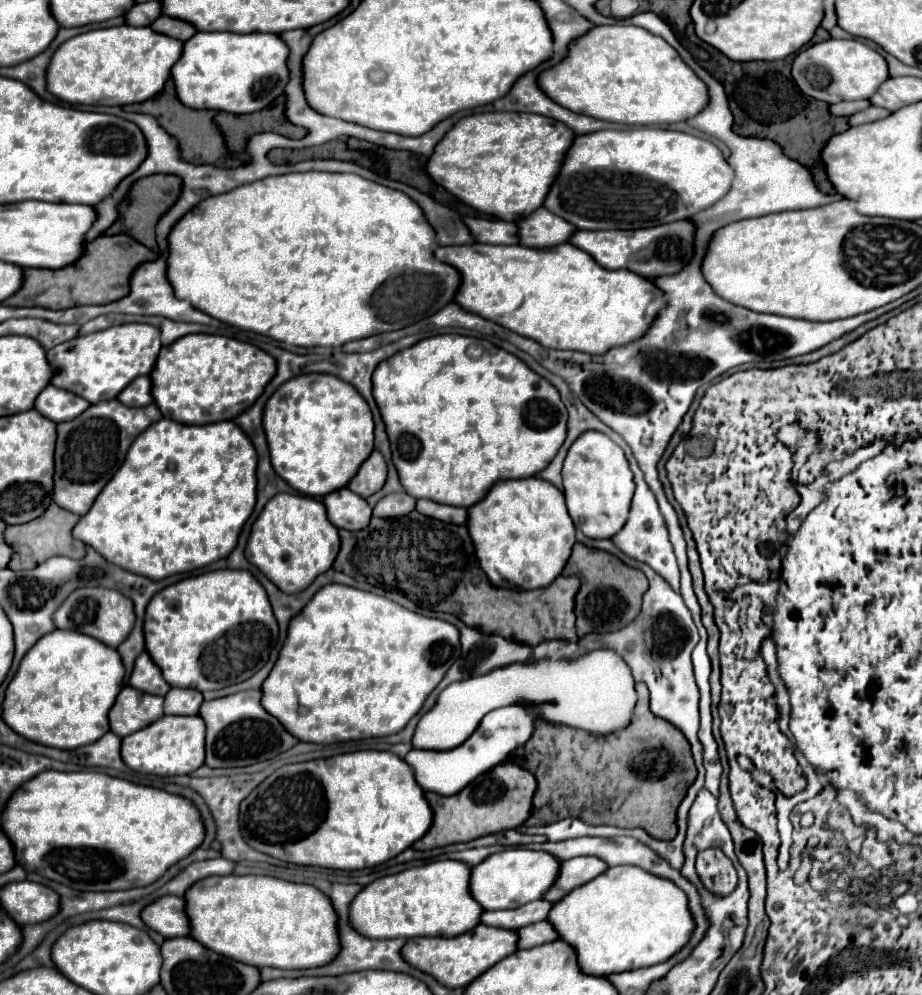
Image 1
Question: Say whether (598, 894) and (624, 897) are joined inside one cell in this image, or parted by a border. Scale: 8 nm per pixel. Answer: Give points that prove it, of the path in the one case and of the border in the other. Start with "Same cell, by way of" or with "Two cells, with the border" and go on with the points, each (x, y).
Same cell, by way of (611, 898)

